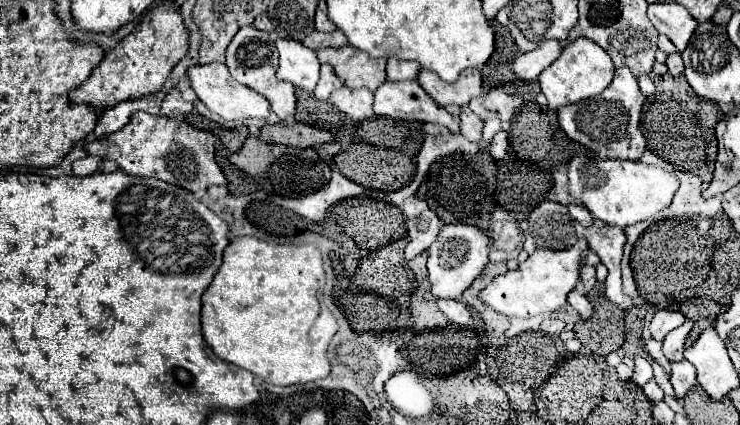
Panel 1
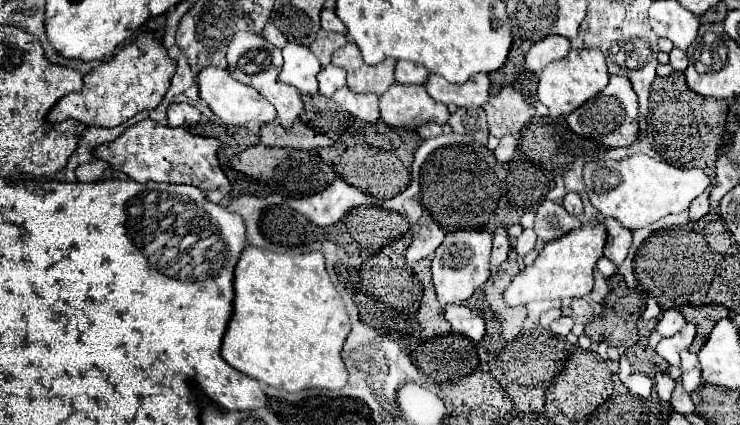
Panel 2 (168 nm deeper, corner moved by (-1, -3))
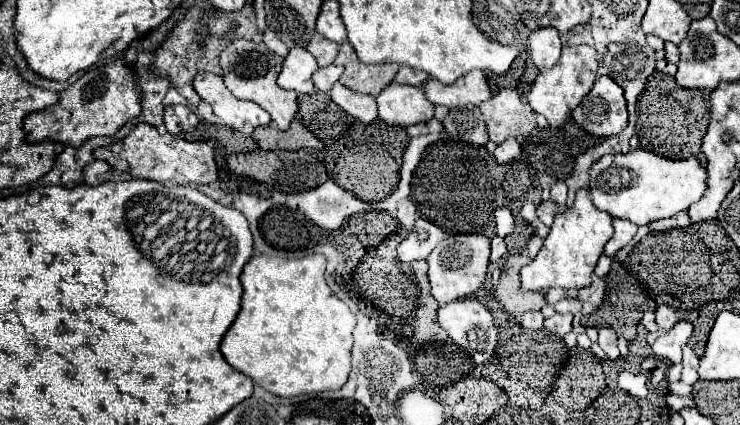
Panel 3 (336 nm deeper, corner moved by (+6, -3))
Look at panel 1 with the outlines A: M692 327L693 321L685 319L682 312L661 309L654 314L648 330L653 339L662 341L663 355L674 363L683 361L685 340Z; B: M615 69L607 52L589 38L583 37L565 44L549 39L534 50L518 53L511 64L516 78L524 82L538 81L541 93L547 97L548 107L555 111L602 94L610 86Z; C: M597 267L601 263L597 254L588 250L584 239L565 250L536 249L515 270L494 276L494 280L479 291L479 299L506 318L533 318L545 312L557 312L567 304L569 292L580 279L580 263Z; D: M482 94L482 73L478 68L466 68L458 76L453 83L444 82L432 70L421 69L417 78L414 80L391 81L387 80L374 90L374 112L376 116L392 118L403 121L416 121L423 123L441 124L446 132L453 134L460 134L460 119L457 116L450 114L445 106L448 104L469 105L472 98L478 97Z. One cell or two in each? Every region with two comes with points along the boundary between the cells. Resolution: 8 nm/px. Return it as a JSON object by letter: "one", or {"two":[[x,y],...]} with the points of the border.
{"A":{"two":[[686,319],[673,329],[661,340]]},"B":{"two":[[563,44],[561,52],[537,77],[538,80]]},"C":"one","D":{"two":[[416,79],[418,84],[437,103],[444,107]]}}

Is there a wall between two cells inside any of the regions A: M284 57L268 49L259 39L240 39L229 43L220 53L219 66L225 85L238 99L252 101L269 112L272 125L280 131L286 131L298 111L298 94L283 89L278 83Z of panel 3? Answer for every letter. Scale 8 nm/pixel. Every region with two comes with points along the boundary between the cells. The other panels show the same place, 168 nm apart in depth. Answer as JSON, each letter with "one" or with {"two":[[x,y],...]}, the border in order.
{"A":"one"}

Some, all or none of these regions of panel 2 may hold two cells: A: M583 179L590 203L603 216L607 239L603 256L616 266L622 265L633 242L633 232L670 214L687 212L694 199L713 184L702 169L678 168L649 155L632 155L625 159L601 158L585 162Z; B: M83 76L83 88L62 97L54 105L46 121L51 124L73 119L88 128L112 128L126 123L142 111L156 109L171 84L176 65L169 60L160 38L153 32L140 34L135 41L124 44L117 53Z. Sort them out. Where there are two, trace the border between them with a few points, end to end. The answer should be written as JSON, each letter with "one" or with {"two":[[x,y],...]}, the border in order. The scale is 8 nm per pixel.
{"A":{"two":[[603,218],[616,218],[632,232]]},"B":"one"}

